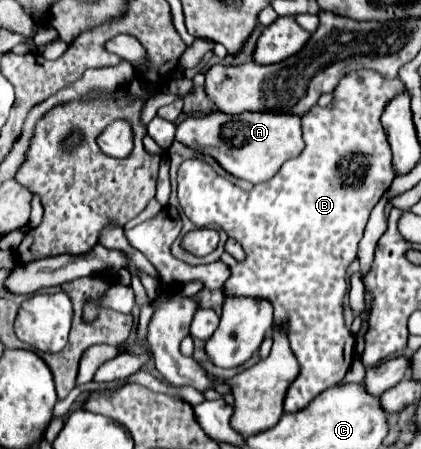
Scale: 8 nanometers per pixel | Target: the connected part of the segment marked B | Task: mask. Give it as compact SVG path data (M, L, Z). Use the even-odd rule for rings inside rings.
M357 70L347 74L335 88L333 100L327 108L313 106L303 116L305 150L297 158L287 160L271 180L257 184L251 190L251 194L239 190L229 180L217 176L205 162L197 158L185 160L179 168L177 176L179 202L185 216L195 226L207 226L207 224L221 226L229 238L235 238L243 246L247 254L243 262L238 262L230 254L223 253L221 260L231 268L231 276L223 284L221 292L225 296L251 296L269 300L273 304L273 328L285 326L285 336L289 338L291 352L299 362L299 374L287 388L283 400L285 412L297 412L305 408L317 394L343 380L355 358L355 338L351 330L345 326L343 318L343 296L347 294L347 270L351 262L357 260L359 240L363 238L363 230L367 226L373 206L387 192L387 188L395 178L395 170L391 168L391 148L385 140L385 132L379 118L383 114L385 104L403 88L405 84L399 78L385 80L373 70ZM357 152L365 154L367 158L361 182L343 184L343 176L339 172L339 160L343 156Z

